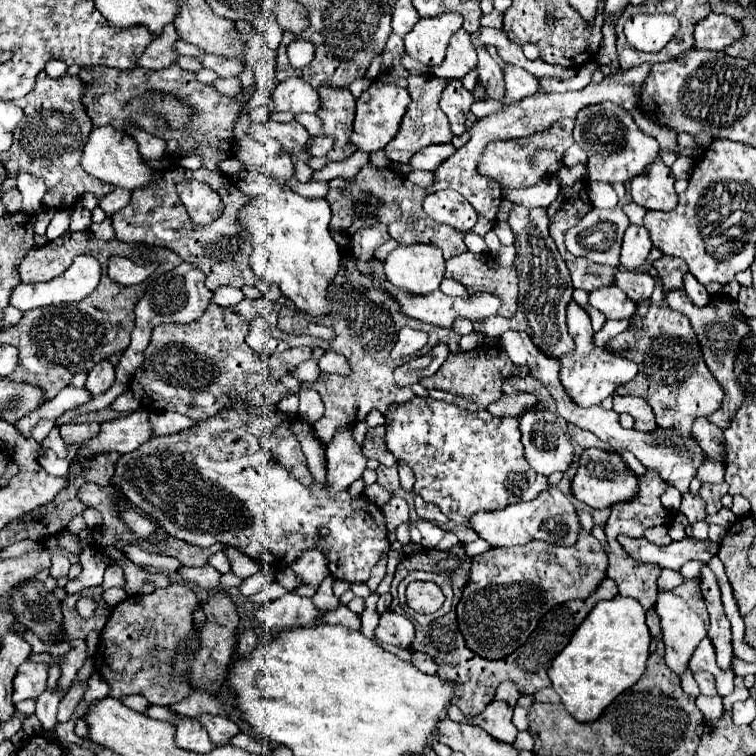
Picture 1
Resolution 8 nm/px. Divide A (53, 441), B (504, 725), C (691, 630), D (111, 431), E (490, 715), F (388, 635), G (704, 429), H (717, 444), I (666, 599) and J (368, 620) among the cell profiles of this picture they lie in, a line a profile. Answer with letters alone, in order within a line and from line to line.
A
B E
C I
D
F
G H
J

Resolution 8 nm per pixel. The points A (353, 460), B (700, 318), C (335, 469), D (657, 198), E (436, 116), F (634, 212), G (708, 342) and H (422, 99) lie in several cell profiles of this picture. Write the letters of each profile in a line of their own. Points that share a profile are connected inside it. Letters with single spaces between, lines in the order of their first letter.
A C
B G
D
E H
F

